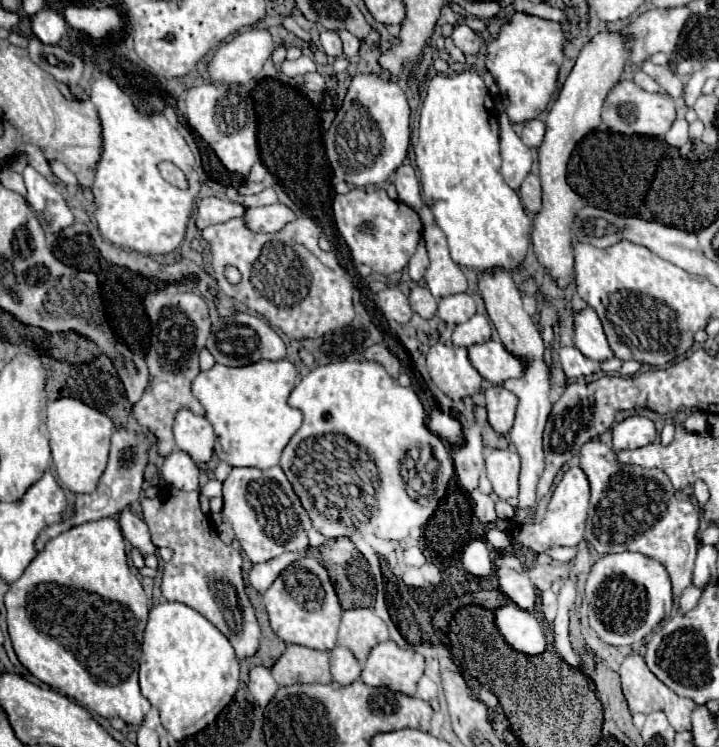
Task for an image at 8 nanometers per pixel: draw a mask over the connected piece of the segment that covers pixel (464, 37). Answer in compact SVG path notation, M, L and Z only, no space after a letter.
M457 25L457 27L453 29L451 39L453 39L453 43L455 43L465 55L475 55L475 53L479 51L479 47L481 47L479 35L477 35L471 27L467 27L467 25Z

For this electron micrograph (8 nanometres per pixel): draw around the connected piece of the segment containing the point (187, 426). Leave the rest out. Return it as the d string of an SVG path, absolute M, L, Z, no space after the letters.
M179 409L173 423L175 443L179 449L189 453L195 463L207 463L213 453L213 427L201 415L195 415L191 409Z

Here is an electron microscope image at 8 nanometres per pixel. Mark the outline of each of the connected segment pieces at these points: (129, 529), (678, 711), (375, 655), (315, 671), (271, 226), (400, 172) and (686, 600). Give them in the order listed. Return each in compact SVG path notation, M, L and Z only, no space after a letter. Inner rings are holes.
M123 509L121 511L121 519L119 519L119 525L123 529L123 535L131 541L133 547L137 547L143 555L149 555L149 553L155 553L157 547L151 543L149 539L149 529L147 525L143 523L141 517L137 517L131 509Z
M631 653L623 659L621 663L621 669L619 669L619 675L621 675L621 685L623 685L623 695L629 703L629 709L631 713L651 713L651 711L663 711L669 719L669 723L673 725L675 731L683 731L683 729L691 729L691 709L695 707L695 703L687 697L681 697L677 695L675 691L671 691L667 685L663 685L651 671L649 667L645 665L645 657L641 653Z
M389 639L371 649L361 681L371 687L389 687L405 695L415 695L423 667L425 657L421 653L417 653L413 647L399 647Z
M287 645L285 653L271 667L271 673L279 685L331 683L329 653L303 645Z
M273 203L265 207L247 207L245 211L247 227L261 233L277 233L287 223L295 221L297 215L283 203Z
M401 165L395 173L395 187L397 187L397 195L399 201L407 203L411 209L419 211L423 207L421 201L421 189L419 189L419 179L415 175L415 169L411 165Z
M691 585L691 587L683 589L683 593L681 593L681 597L679 597L679 605L681 605L683 609L691 609L691 607L697 605L699 599L701 599L701 589L695 587L695 585Z

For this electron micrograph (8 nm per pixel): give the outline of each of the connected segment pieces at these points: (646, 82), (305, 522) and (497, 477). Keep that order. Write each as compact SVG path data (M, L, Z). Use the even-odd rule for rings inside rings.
M637 71L637 73L635 73L635 83L637 83L641 89L649 91L649 93L657 93L657 91L659 91L659 85L657 85L649 75L645 75L643 71Z
M279 465L271 469L233 467L223 481L223 499L225 521L233 527L237 541L253 563L269 561L287 551L301 553L309 547L307 533L313 523Z
M513 449L485 451L485 467L487 467L487 477L493 485L495 495L505 501L515 499L519 469L521 469L517 451L513 451Z

